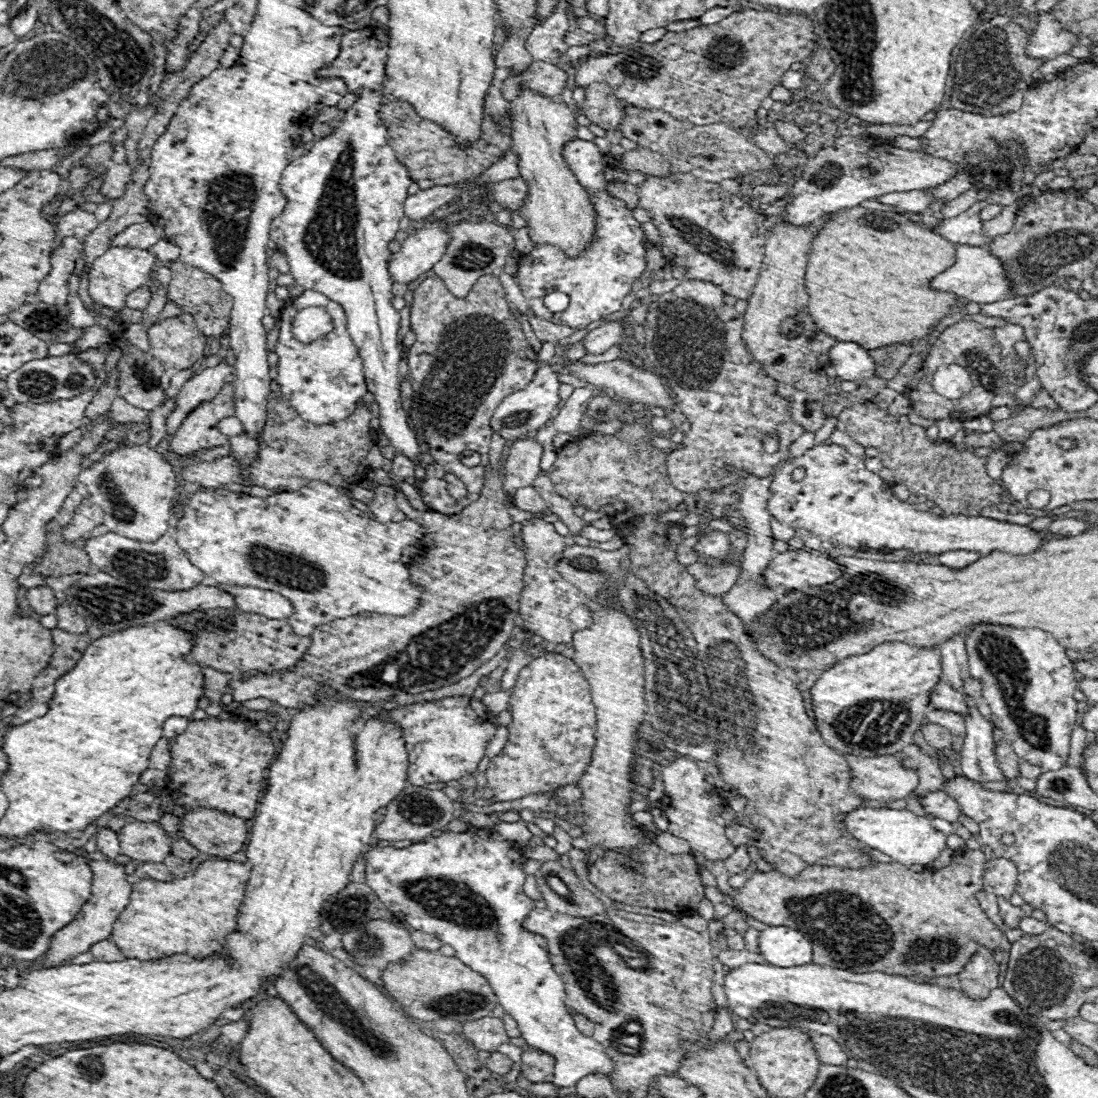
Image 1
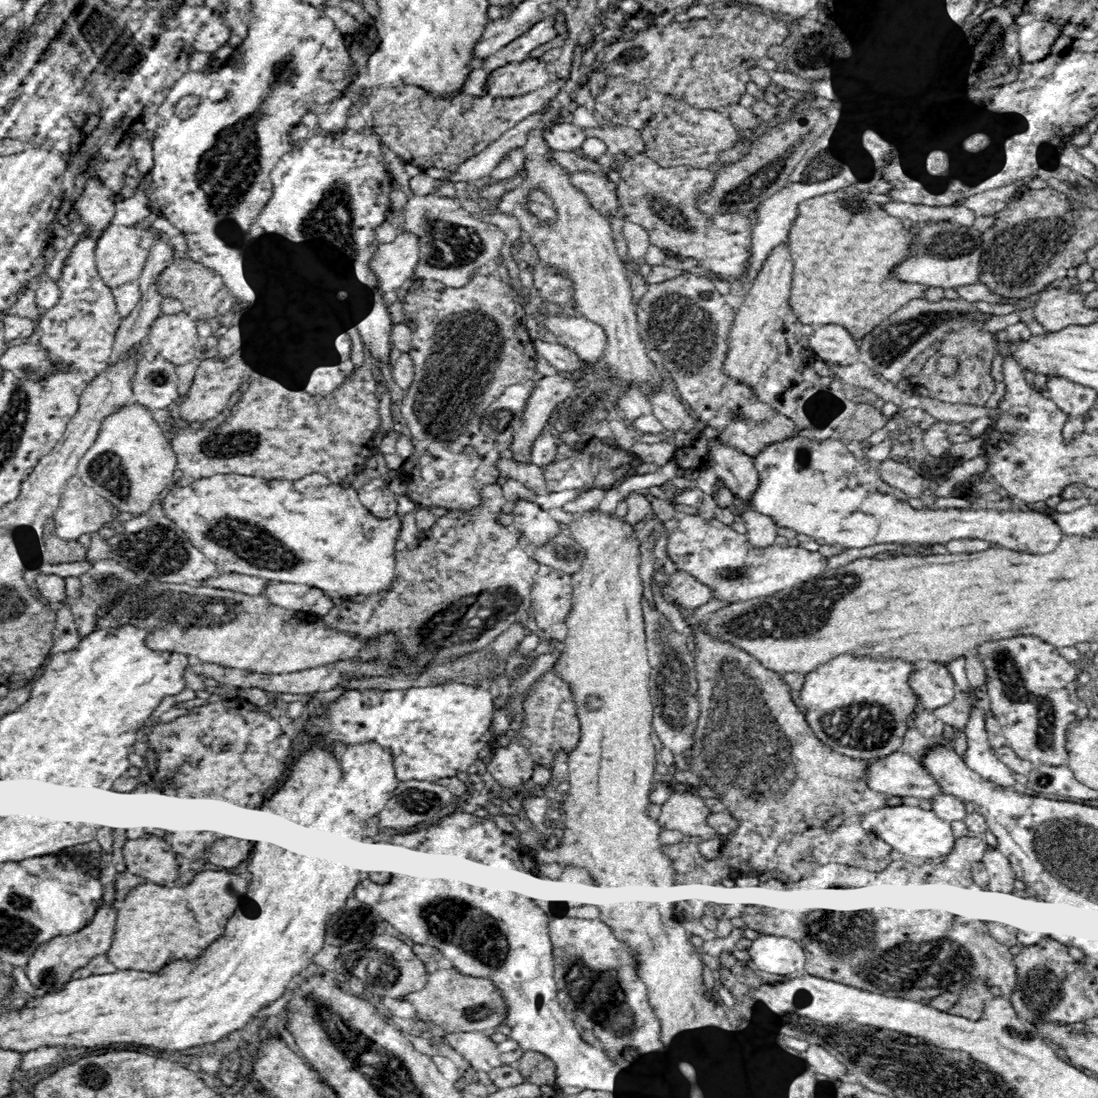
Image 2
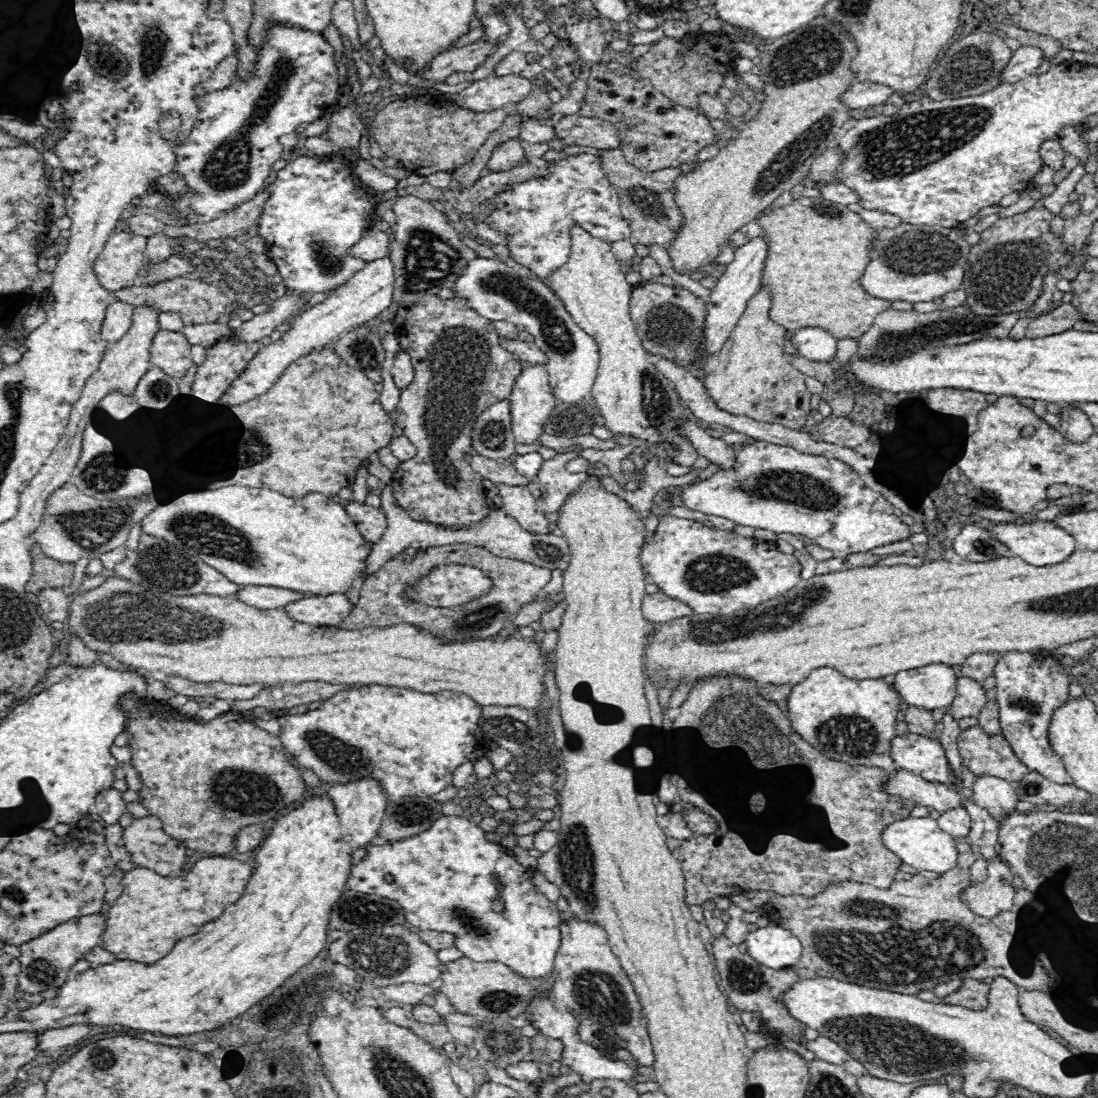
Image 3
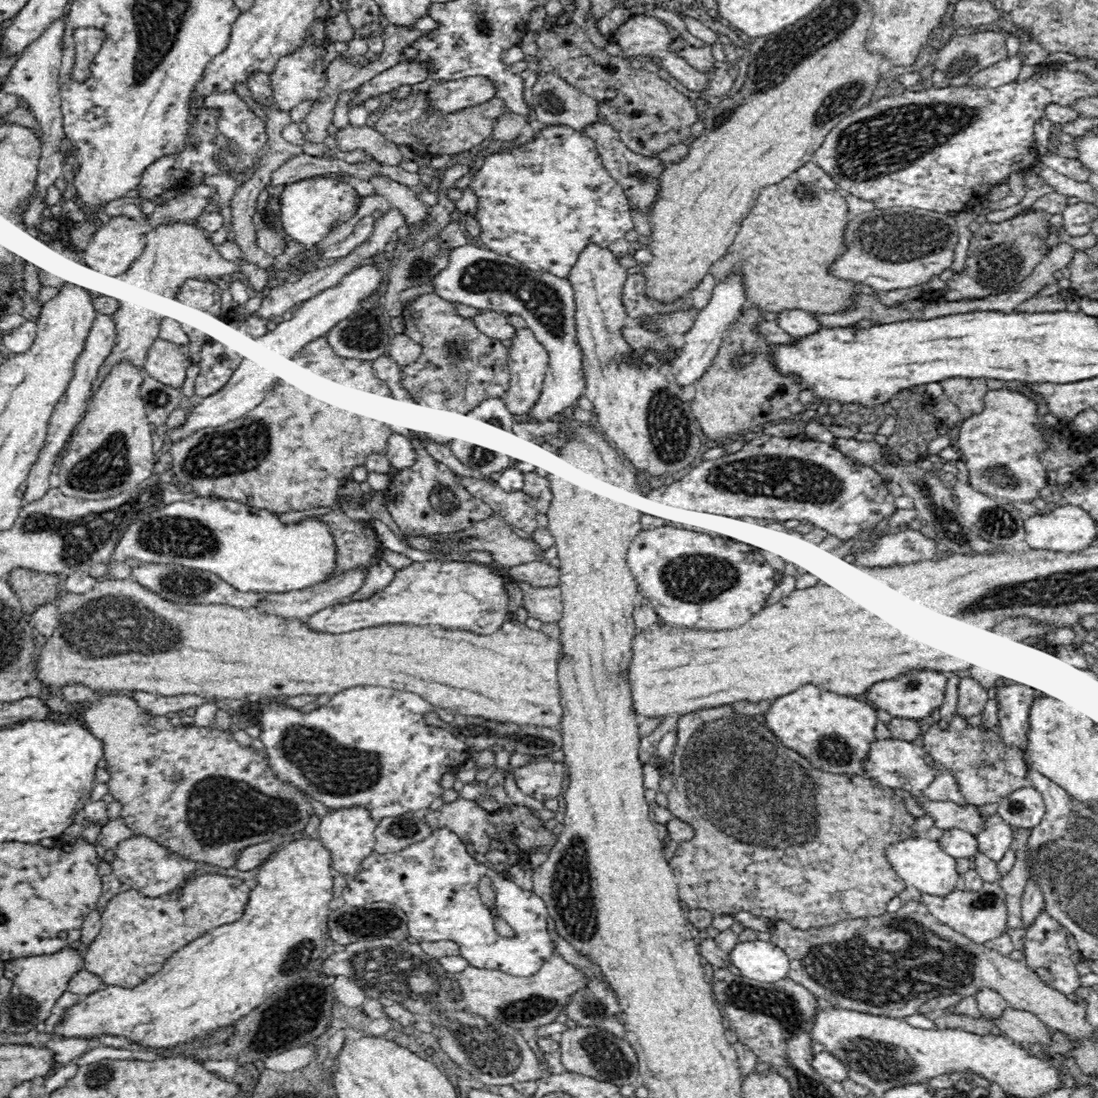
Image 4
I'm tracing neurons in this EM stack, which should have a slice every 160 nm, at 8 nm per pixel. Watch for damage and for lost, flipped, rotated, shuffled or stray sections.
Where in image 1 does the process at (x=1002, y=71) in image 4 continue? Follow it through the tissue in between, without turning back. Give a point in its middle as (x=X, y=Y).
(x=1049, y=40)

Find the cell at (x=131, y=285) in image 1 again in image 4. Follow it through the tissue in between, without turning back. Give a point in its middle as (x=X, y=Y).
(x=115, y=246)

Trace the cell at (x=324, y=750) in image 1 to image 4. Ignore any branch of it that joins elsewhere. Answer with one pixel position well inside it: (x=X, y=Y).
(x=219, y=979)

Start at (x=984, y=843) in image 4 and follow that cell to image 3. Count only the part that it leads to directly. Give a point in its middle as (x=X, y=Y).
(x=998, y=797)

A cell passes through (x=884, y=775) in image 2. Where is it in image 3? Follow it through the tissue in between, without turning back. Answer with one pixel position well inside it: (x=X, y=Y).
(x=943, y=798)

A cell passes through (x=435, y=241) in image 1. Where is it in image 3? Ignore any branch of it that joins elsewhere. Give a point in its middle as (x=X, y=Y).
(x=366, y=294)

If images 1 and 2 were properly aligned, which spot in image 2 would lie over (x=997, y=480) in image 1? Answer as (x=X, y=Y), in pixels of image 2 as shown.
(x=998, y=471)

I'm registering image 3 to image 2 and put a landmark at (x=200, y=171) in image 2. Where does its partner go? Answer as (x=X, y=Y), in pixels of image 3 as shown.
(x=199, y=182)

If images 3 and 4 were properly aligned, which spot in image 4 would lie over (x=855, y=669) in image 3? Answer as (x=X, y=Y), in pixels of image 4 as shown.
(x=850, y=680)

